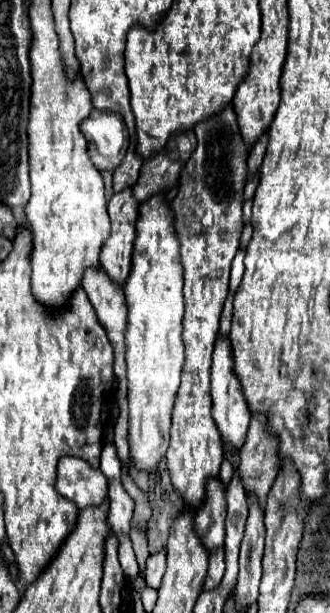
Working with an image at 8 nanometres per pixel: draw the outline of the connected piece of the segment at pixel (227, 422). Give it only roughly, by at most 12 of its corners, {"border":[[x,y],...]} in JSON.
{"border":[[217,335],[211,415],[223,447],[239,453],[251,415],[233,375],[229,339]]}

